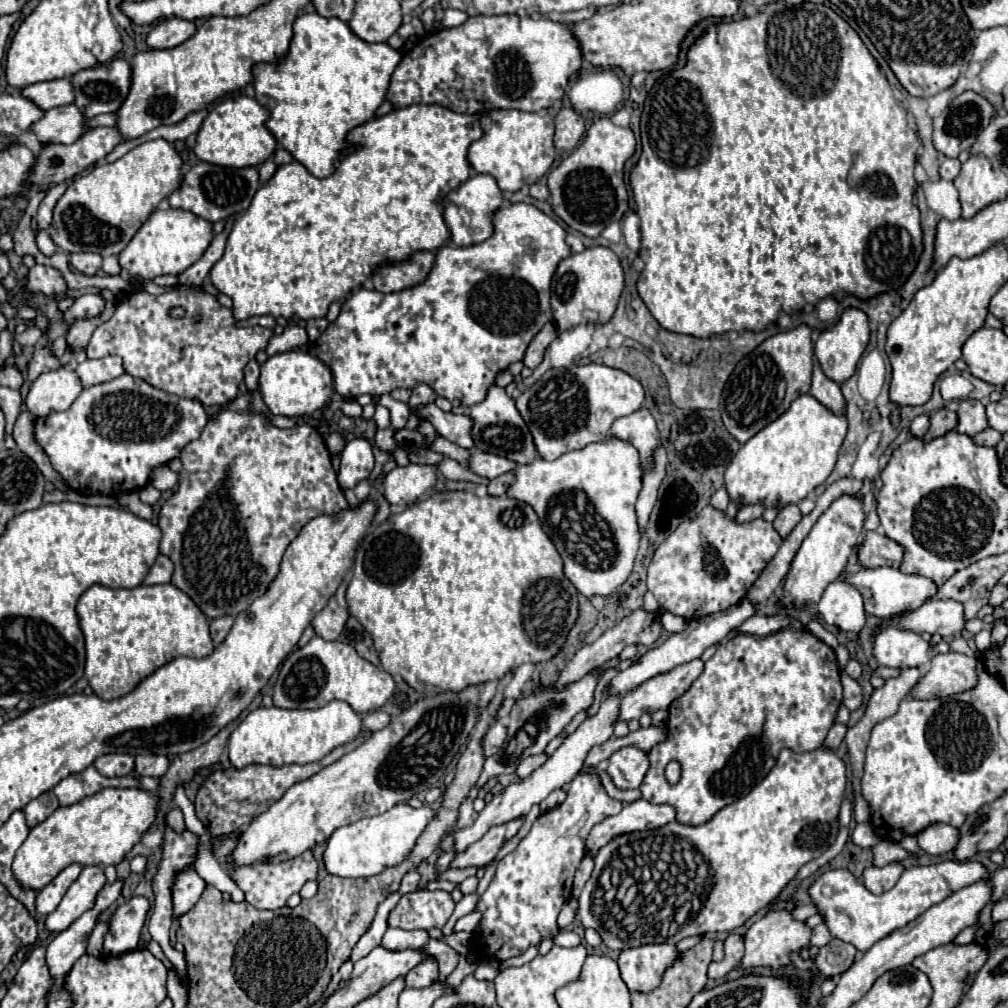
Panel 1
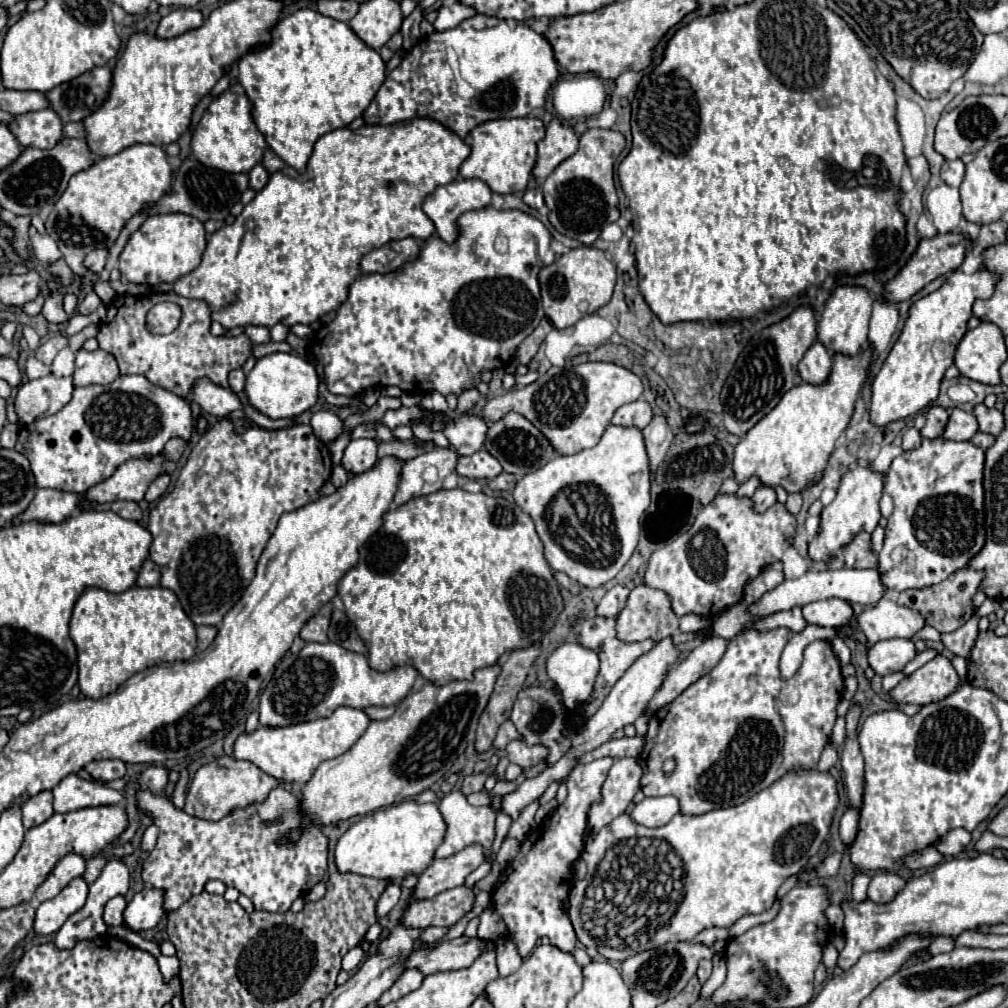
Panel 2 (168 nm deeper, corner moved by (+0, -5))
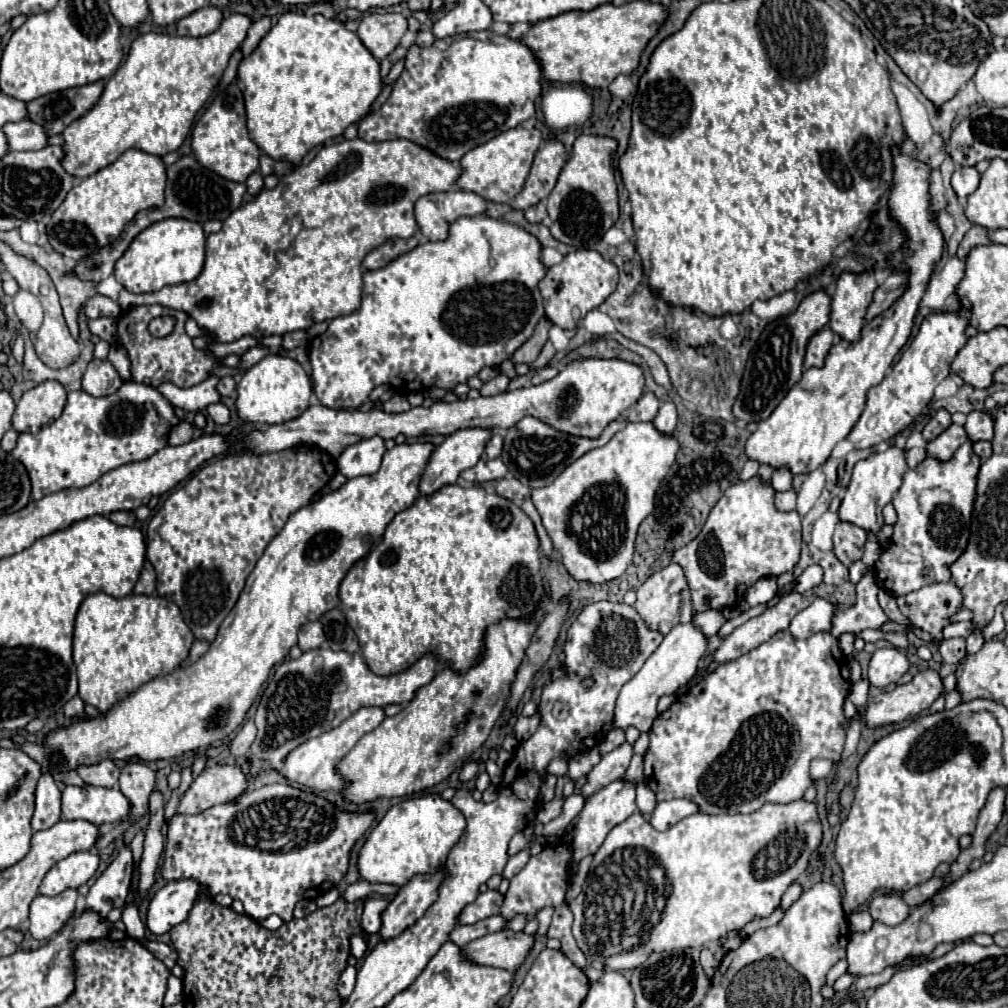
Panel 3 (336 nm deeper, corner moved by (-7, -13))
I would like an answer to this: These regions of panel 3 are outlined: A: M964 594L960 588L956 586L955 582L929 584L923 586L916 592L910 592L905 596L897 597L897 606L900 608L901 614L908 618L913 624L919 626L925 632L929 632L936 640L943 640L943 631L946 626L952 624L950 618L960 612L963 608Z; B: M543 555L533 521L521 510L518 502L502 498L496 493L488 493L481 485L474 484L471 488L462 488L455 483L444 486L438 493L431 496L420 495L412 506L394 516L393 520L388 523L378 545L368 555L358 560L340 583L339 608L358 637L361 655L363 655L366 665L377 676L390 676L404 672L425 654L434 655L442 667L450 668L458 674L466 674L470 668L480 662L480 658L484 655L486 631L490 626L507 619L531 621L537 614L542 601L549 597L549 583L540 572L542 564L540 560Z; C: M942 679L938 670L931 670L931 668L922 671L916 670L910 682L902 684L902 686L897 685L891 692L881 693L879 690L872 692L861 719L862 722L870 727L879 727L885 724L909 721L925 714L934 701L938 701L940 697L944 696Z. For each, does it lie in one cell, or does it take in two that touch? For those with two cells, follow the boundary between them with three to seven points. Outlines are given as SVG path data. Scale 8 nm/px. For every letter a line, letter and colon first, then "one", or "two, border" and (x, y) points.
A: one
B: one
C: one

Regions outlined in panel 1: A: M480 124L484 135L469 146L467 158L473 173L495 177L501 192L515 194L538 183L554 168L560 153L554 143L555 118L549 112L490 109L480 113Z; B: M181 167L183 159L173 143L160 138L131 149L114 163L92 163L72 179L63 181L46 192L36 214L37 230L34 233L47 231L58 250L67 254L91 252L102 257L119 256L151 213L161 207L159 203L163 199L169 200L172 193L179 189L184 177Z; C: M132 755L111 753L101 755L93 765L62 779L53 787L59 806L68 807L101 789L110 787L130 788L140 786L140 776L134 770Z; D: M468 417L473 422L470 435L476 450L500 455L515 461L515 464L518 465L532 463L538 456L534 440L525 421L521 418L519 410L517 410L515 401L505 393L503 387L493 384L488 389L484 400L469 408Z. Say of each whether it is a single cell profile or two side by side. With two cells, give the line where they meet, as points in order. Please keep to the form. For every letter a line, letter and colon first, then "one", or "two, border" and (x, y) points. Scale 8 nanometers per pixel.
A: one
B: two, border (98, 163), (92, 170), (79, 176), (57, 199), (47, 230)
C: two, border (93, 764), (104, 776), (109, 777), (122, 776), (134, 770)
D: one

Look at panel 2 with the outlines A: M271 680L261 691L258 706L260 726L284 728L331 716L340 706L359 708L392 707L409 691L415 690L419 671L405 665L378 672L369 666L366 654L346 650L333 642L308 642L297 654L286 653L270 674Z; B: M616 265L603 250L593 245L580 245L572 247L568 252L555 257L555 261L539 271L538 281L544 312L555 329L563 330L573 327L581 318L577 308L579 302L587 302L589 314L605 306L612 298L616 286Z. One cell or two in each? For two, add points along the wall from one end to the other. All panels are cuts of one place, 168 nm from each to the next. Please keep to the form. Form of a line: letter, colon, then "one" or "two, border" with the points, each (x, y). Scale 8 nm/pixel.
A: one
B: one

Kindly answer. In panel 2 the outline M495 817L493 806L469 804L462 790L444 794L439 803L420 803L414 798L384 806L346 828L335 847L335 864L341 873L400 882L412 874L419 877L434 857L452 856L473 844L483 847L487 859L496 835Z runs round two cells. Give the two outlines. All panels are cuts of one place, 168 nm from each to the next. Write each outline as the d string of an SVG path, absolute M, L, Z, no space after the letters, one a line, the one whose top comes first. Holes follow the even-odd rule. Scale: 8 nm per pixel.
M452 790L449 794L444 794L440 798L438 807L447 824L447 830L442 844L437 847L435 857L452 856L453 854L457 854L457 852L461 852L461 850L464 850L467 846L478 844L478 846L483 847L483 853L486 859L489 858L489 854L491 854L491 844L493 844L496 835L495 808L491 805L475 806L469 804L462 790Z
M414 798L384 806L383 809L367 813L351 828L346 828L335 847L335 864L338 872L388 882L400 882L412 874L419 877L433 862L446 830L447 824L438 803L420 803Z

